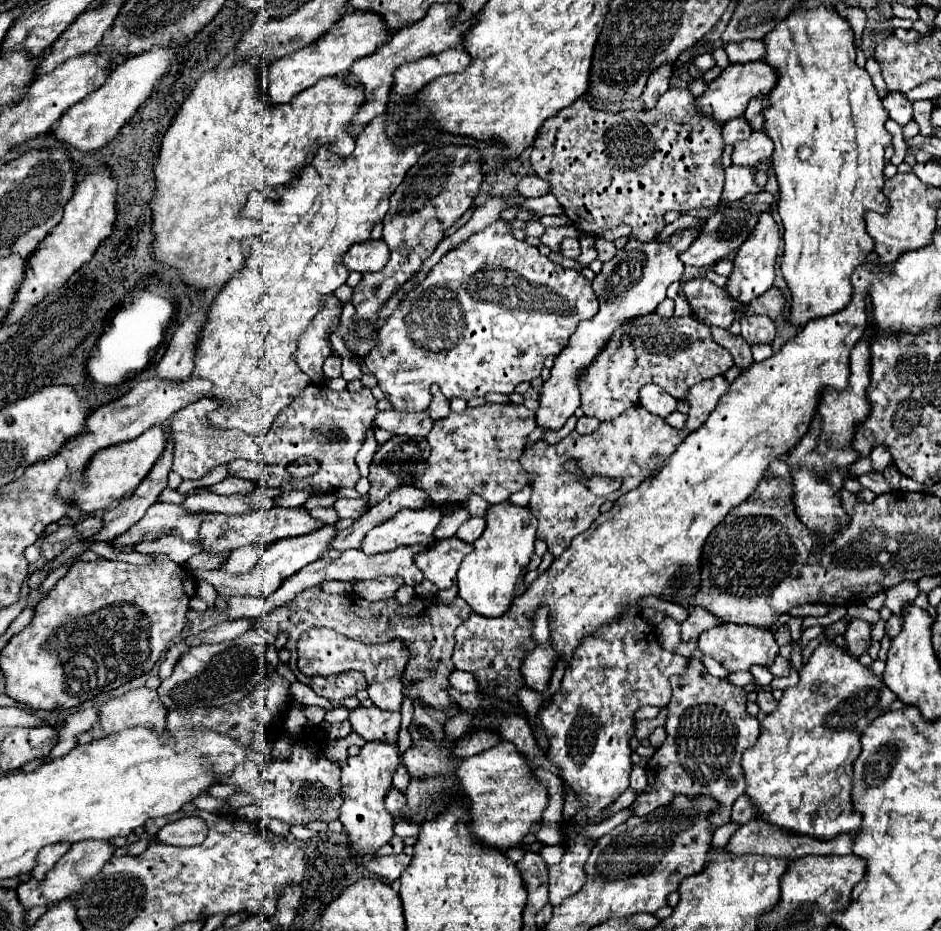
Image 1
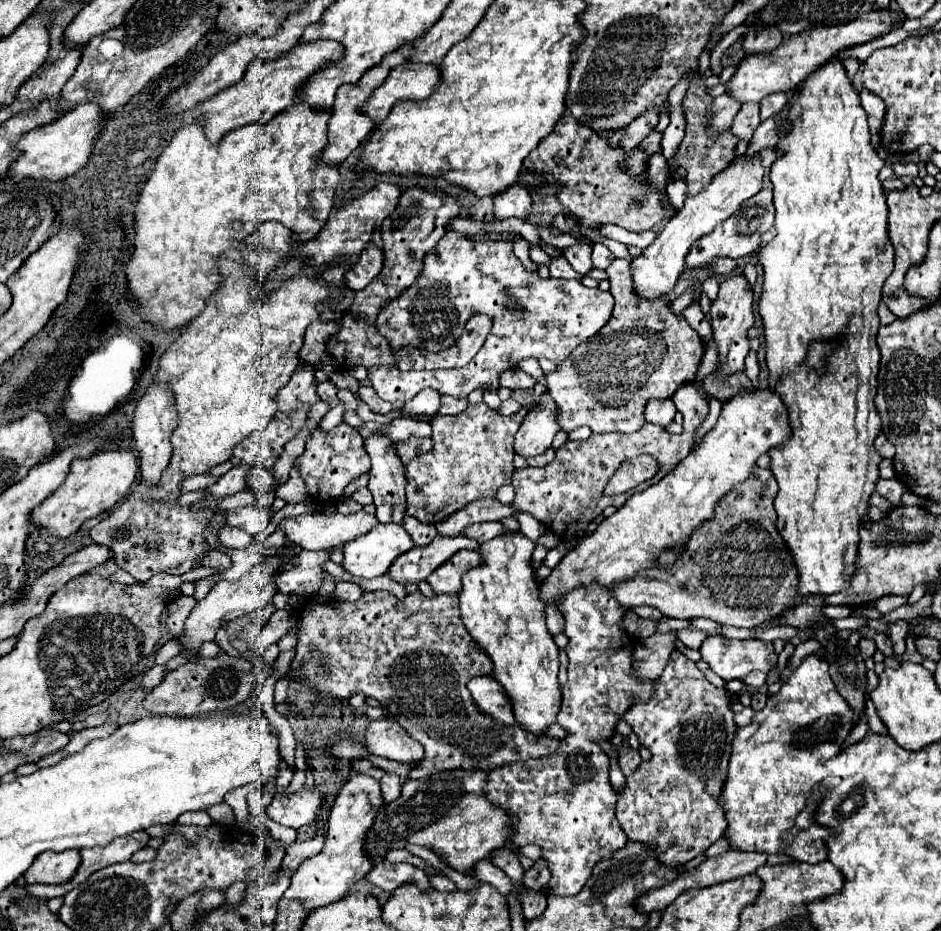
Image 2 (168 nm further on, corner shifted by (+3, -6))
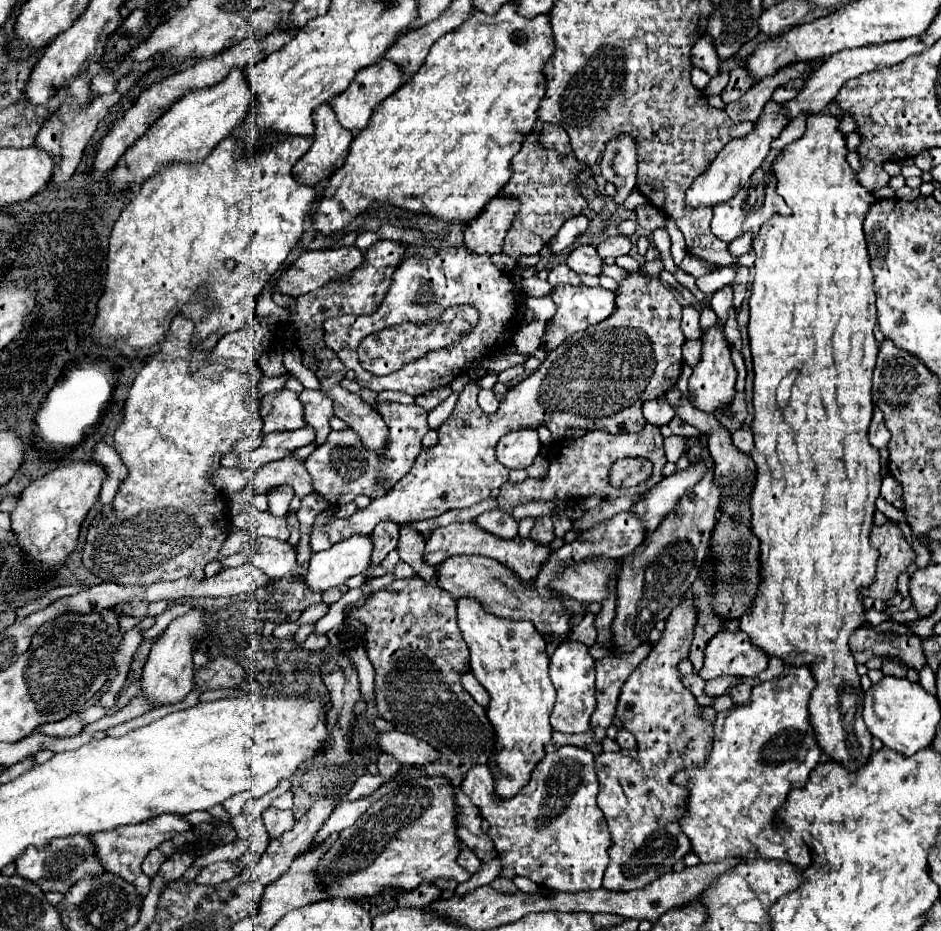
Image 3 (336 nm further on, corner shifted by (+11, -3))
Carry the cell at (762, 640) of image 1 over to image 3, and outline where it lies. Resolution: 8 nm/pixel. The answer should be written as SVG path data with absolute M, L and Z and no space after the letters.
M719 632L715 634L705 648L705 664L699 670L699 676L705 680L737 674L737 676L757 676L769 664L769 656L753 646L745 632Z

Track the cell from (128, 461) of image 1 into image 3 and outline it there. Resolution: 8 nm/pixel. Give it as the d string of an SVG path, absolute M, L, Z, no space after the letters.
M77 460L47 472L41 480L33 480L23 490L17 508L11 512L15 544L19 544L43 572L53 572L73 552L81 522L93 508L95 498L99 498L105 478L107 470L101 464Z

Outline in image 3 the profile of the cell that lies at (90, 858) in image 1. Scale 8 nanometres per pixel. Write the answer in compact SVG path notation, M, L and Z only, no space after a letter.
M161 814L161 818L151 818L149 822L141 822L141 826L121 826L121 828L111 830L111 832L93 834L93 836L91 836L91 842L93 842L95 856L97 856L99 864L101 864L105 870L109 870L109 872L113 872L113 874L117 874L117 876L121 876L121 878L125 878L127 882L133 882L135 888L137 888L137 892L139 892L141 898L143 898L143 896L149 892L149 882L151 882L151 878L141 872L141 862L143 862L143 858L147 856L149 850L157 848L161 842L171 840L173 834L185 832L185 830L189 830L189 828L191 828L191 826L183 820L183 816L179 816L179 814Z

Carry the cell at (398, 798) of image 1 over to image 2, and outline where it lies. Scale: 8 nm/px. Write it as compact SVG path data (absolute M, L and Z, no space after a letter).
M385 773L383 779L381 779L381 793L383 793L383 799L385 799L387 803L395 801L395 799L399 797L401 785L403 785L403 781L401 781L399 775L395 775L395 773Z

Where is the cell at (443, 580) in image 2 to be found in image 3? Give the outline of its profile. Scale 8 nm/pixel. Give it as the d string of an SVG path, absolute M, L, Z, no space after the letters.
M457 556L447 558L437 566L437 586L451 594L451 598L459 600L463 596L477 598L487 612L509 618L509 620L529 620L541 634L565 634L569 630L571 616L561 606L561 602L553 596L541 598L535 590L525 590L523 580L515 578L513 570L505 564L485 558L485 556Z

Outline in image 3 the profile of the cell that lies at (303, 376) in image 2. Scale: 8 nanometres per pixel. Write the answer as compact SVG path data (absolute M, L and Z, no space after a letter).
M279 390L263 396L261 400L261 418L265 432L283 432L297 430L305 426L303 406L295 392Z

